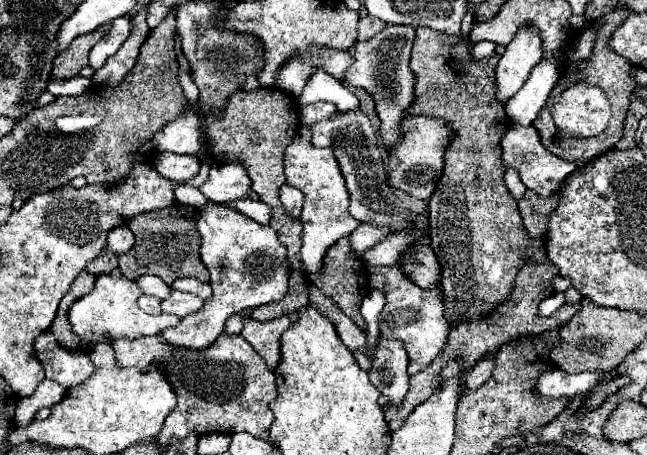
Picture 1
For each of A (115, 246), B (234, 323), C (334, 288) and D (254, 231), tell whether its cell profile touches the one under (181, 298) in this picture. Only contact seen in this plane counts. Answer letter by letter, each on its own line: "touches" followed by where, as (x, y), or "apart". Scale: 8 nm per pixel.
A: apart
B: apart
C: apart
D: touches (194, 312)

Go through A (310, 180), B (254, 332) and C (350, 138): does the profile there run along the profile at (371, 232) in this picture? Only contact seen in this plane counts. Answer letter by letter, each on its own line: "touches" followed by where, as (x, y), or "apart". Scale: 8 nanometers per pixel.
A: touches (354, 229)
B: apart
C: touches (378, 224)

